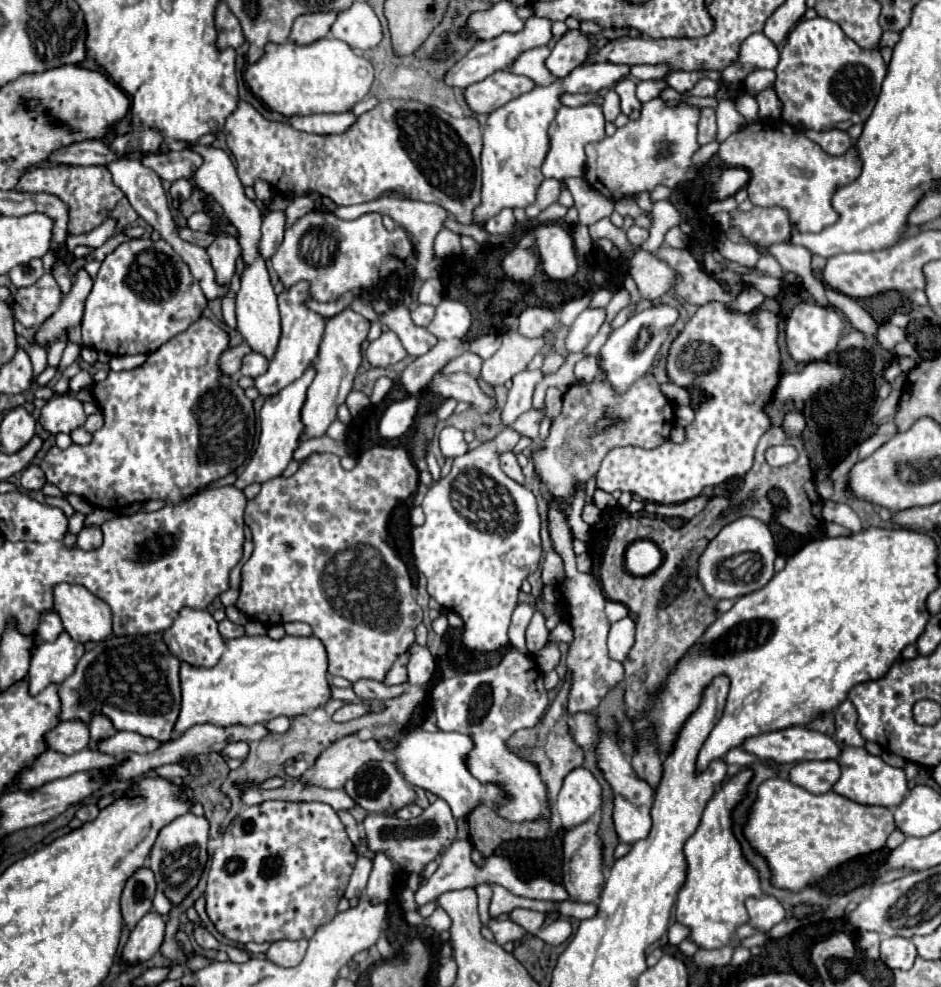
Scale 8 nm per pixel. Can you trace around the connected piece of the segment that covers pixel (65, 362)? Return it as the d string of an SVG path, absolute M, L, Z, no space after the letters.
M69 342L69 346L65 348L65 352L63 352L63 358L61 358L61 364L57 366L57 370L61 372L61 370L63 370L63 368L67 368L69 364L73 364L73 362L79 358L79 354L81 354L81 348L83 348L83 344Z

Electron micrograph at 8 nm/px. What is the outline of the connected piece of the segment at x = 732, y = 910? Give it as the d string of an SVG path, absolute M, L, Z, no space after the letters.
M741 770L729 778L707 802L701 826L685 844L687 876L677 896L677 922L691 928L691 940L701 948L727 946L735 928L749 920L745 900L749 896L761 896L759 872L743 856L741 844L733 834L733 810L747 794L747 786L753 780L753 770Z

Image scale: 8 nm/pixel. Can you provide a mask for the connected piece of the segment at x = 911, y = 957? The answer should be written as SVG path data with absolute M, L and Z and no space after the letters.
M883 938L881 940L881 960L891 968L911 970L917 958L917 948L907 938Z

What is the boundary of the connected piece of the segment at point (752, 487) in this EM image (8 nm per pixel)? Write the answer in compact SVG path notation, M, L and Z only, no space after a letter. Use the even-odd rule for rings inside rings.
M773 426L765 436L761 436L757 452L755 452L753 468L747 472L745 480L749 484L743 486L743 490L737 496L733 496L733 498L709 498L705 510L677 530L669 528L669 524L665 524L659 518L629 516L629 518L621 520L613 532L613 538L609 540L605 556L603 556L601 586L603 586L605 596L609 600L617 600L617 602L625 604L639 618L635 644L633 644L627 660L623 662L623 666L625 666L625 680L623 680L625 682L625 706L627 706L625 712L627 712L627 720L631 726L627 736L629 736L631 746L633 746L633 752L631 752L633 770L639 778L643 778L651 786L657 786L657 782L661 780L661 770L663 770L661 754L659 754L659 746L657 746L657 724L651 720L651 712L655 710L655 704L657 704L657 694L663 690L663 684L667 682L669 674L675 670L675 664L685 656L685 652L695 644L695 640L705 632L705 628L709 624L713 624L713 620L717 618L715 600L711 600L699 584L697 568L695 568L697 558L703 554L709 540L713 536L717 536L725 524L729 524L741 516L749 514L749 516L761 518L767 524L771 514L773 514L773 504L767 498L767 492L771 488L779 488L789 502L789 508L779 512L779 522L785 528L789 528L797 534L809 534L813 530L813 526L817 526L821 522L821 514L819 514L821 500L811 502L811 494L805 486L807 482L813 482L813 472L809 468L807 452L803 450L803 442L801 442L801 438L785 436L781 426ZM781 444L791 444L799 452L799 458L787 466L771 468L765 460L765 450L771 446L781 446ZM637 540L651 540L665 552L665 562L651 576L633 576L625 570L625 550L629 544L633 544ZM639 720L647 720L647 728L635 730L633 726Z

